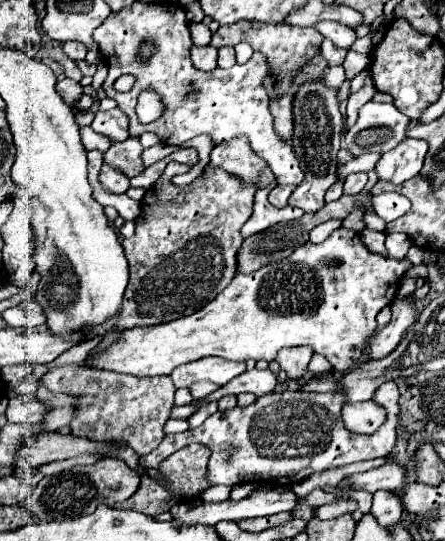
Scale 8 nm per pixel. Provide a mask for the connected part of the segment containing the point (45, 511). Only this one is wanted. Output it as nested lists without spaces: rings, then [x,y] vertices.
[[[104,457],[96,465],[72,467],[50,477],[42,477],[32,495],[26,499],[26,509],[44,523],[64,521],[94,513],[94,509],[100,503],[114,507],[114,503],[130,499],[138,487],[140,487],[140,475],[134,469],[130,469],[124,461],[118,461],[116,457]]]

